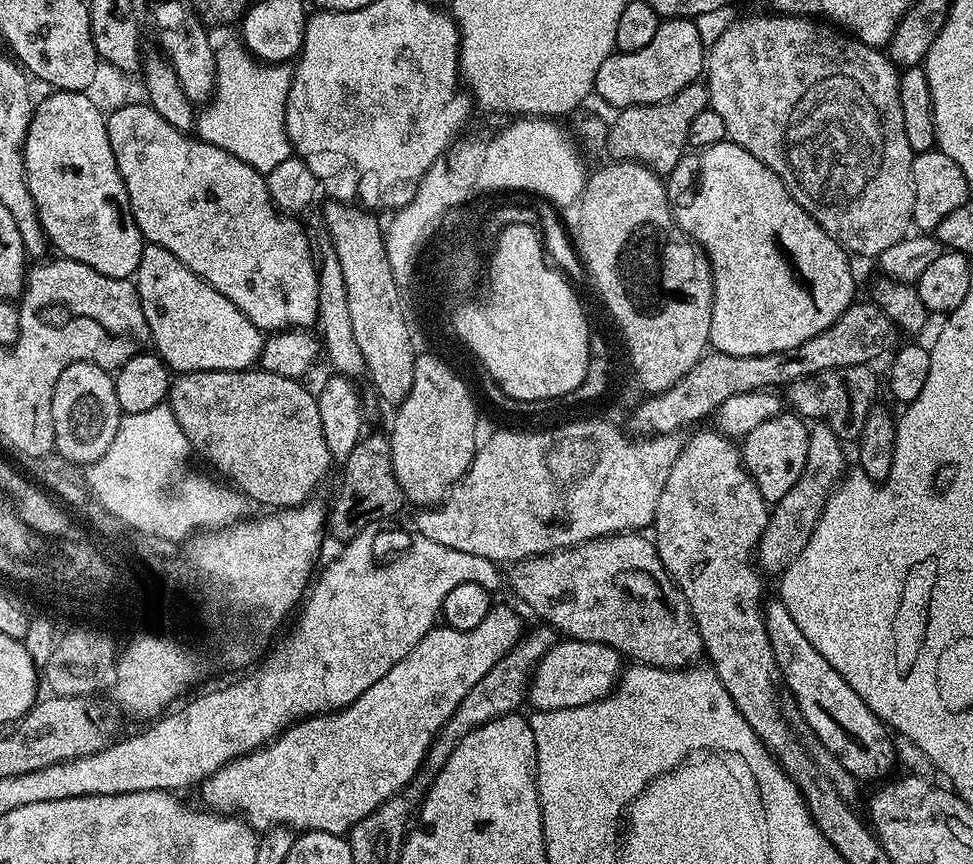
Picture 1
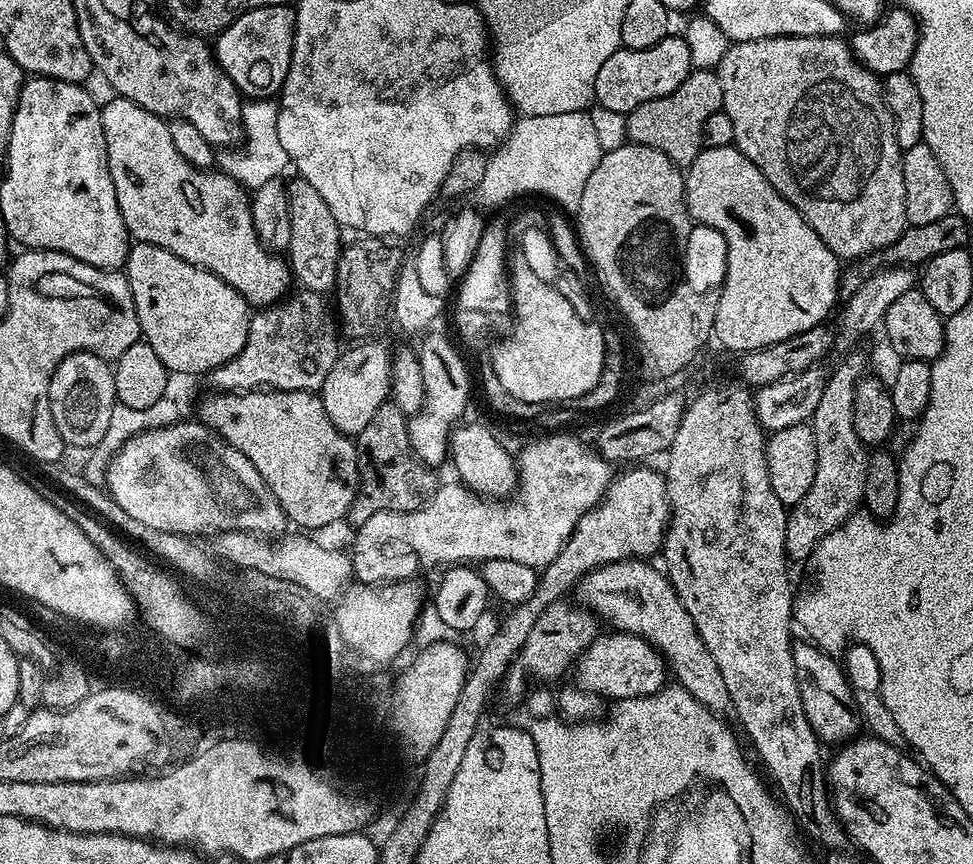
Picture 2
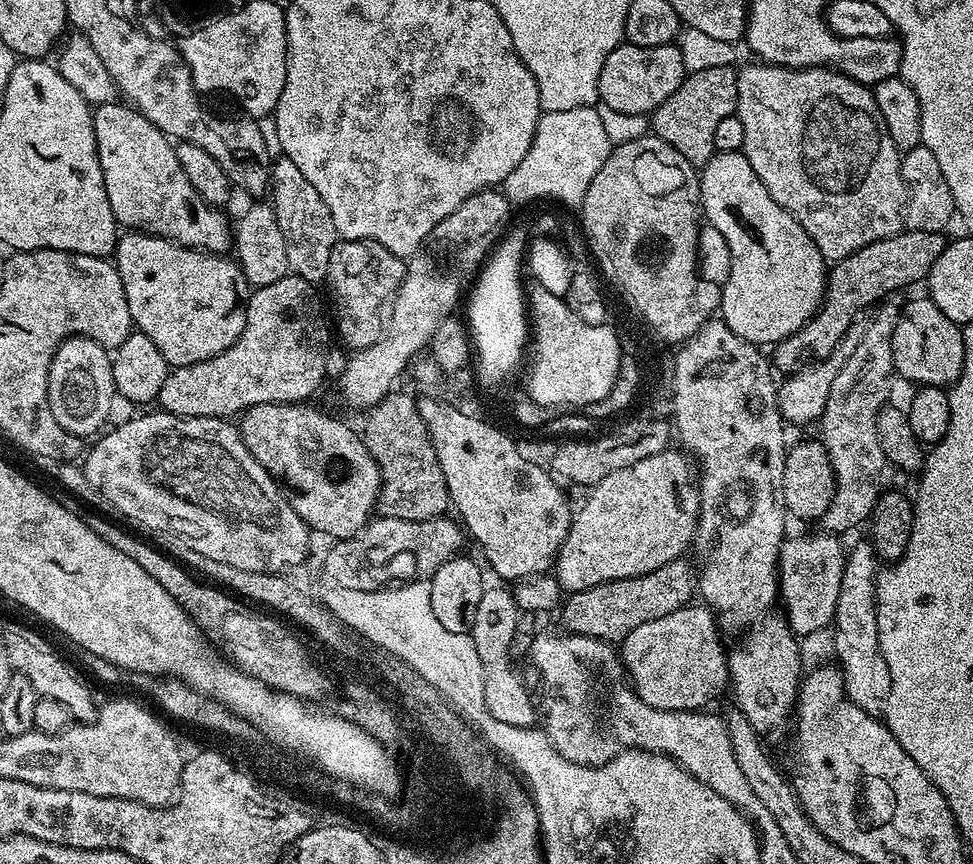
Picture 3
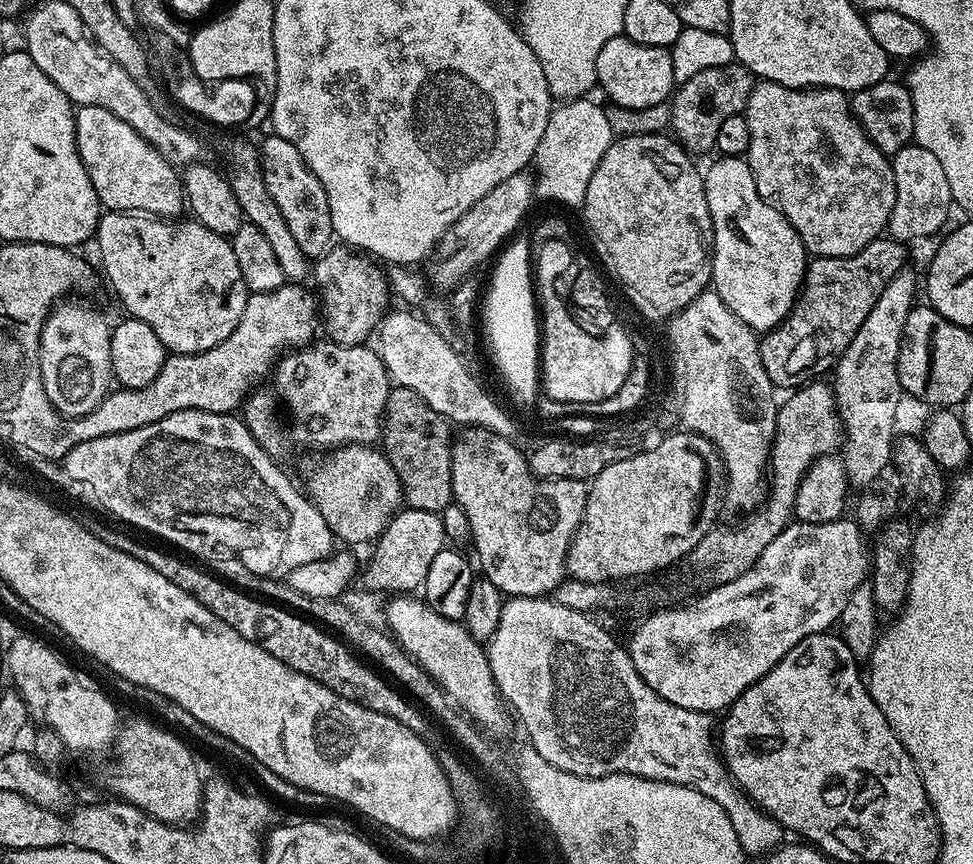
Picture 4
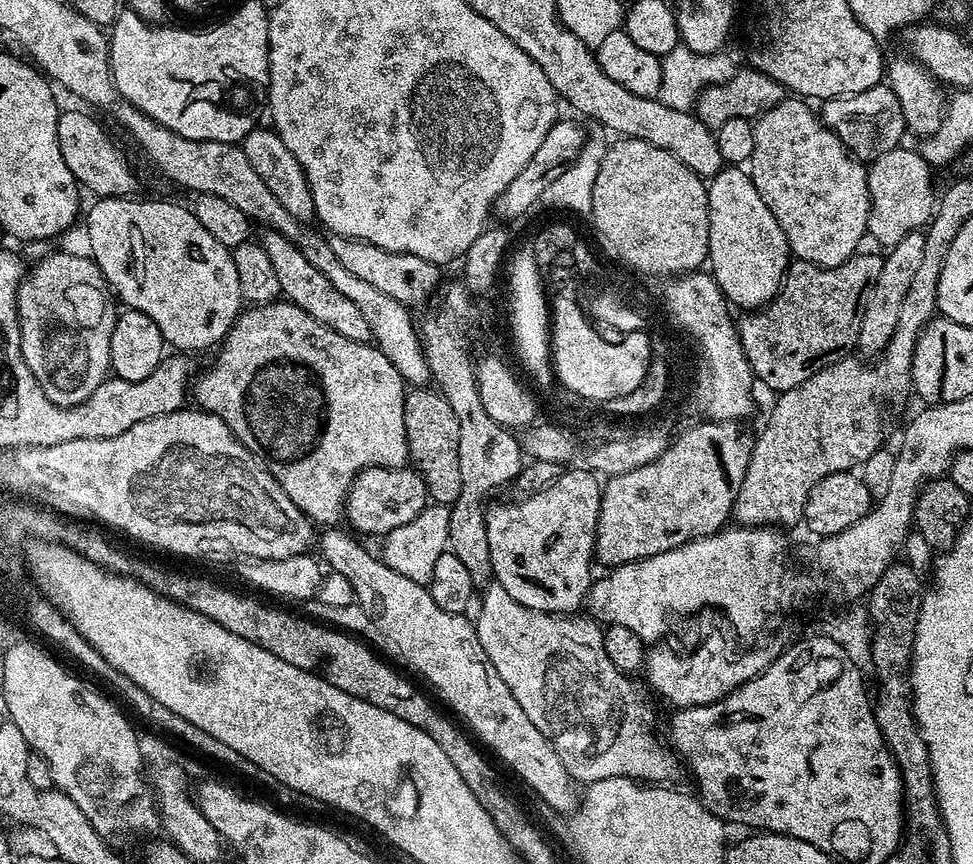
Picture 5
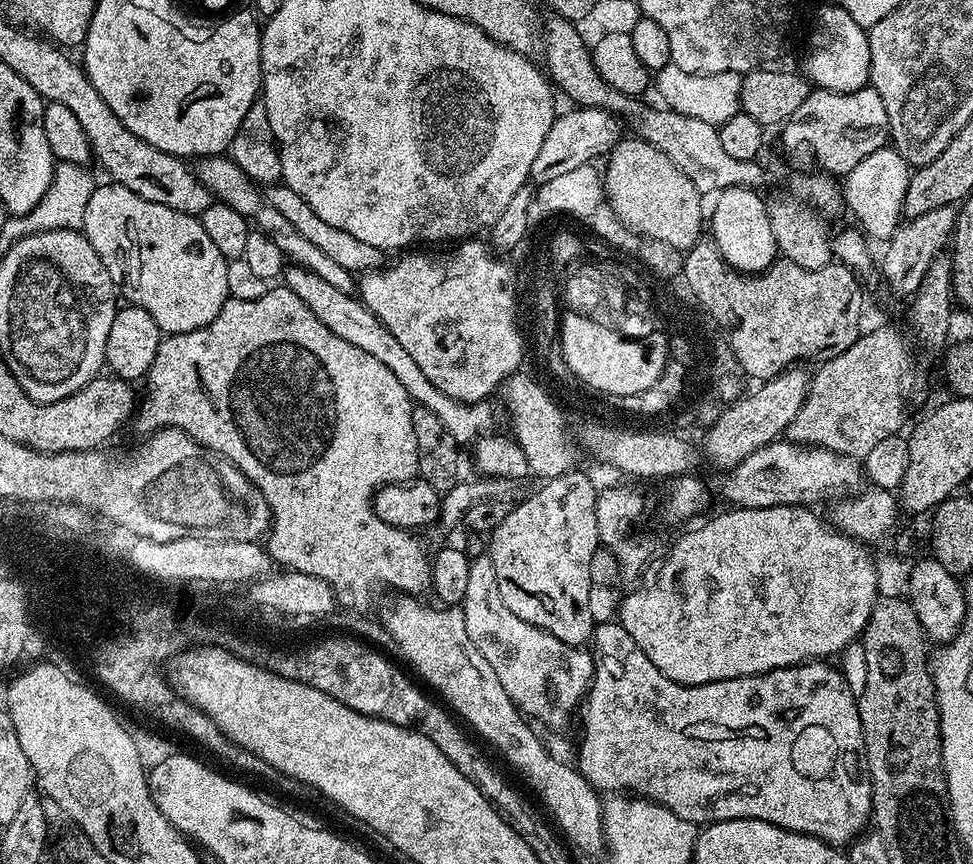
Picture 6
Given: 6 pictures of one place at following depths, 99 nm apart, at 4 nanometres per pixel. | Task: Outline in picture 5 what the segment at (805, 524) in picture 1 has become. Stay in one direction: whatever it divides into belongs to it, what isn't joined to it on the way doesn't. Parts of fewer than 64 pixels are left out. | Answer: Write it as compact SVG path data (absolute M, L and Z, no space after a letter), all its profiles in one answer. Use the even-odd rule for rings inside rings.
M923 231L911 232L906 234L906 238L902 238L902 242L887 249L882 270L878 278L872 281L862 301L860 333L856 339L856 344L862 351L882 353L891 335L894 334L895 327L898 325L898 314L901 313L902 298L910 287L914 270L917 270L921 264L924 235Z

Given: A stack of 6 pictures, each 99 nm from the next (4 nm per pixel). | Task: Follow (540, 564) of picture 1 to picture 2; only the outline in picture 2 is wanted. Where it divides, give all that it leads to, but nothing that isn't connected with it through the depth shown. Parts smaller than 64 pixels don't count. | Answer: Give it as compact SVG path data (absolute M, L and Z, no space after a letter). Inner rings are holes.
M644 558L619 560L604 568L593 568L592 571L587 572L580 579L579 584L575 586L574 592L580 595L578 597L579 603L589 612L595 614L605 625L612 624L608 626L611 626L615 631L642 638L651 648L655 648L664 657L667 667L674 675L674 680L676 676L675 683L679 687L686 689L694 698L698 698L717 716L731 717L734 711L730 693L726 690L725 679L722 678L713 655L706 650L706 642L702 642L702 638L694 626L694 618L690 618L686 606L682 606L682 602L675 590L672 589L667 575L657 565L656 568L652 562Z

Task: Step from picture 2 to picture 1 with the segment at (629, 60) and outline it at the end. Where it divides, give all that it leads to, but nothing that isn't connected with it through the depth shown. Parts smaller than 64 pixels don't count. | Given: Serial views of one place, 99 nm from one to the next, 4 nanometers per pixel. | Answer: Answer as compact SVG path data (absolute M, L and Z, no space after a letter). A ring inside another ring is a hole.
M668 18L658 26L658 34L642 50L633 52L616 52L608 56L602 66L598 66L595 95L601 96L608 104L613 104L613 109L633 108L639 104L653 104L669 100L686 86L697 83L706 68L706 46L702 38L698 38L698 26L692 18Z

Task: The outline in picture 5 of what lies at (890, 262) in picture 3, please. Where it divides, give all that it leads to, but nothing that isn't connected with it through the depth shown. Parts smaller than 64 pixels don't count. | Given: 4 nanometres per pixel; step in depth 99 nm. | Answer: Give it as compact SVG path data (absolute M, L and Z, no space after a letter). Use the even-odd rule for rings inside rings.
M865 250L857 251L856 255L851 256L846 262L842 262L838 266L830 266L829 268L817 268L815 264L806 262L805 260L793 259L789 263L788 268L784 271L784 280L780 283L780 288L776 291L776 297L769 304L765 304L762 308L749 311L747 314L741 315L738 320L738 331L740 334L740 345L746 354L746 358L752 367L752 375L757 381L760 380L768 388L773 388L773 393L779 394L790 390L794 386L798 386L802 382L806 382L806 378L813 376L818 370L822 370L829 364L829 358L839 357L848 347L853 347L856 344L856 339L860 333L860 310L862 301L868 291L872 281L878 278L878 274L884 265L884 256L878 254L875 256L872 252L864 252Z

